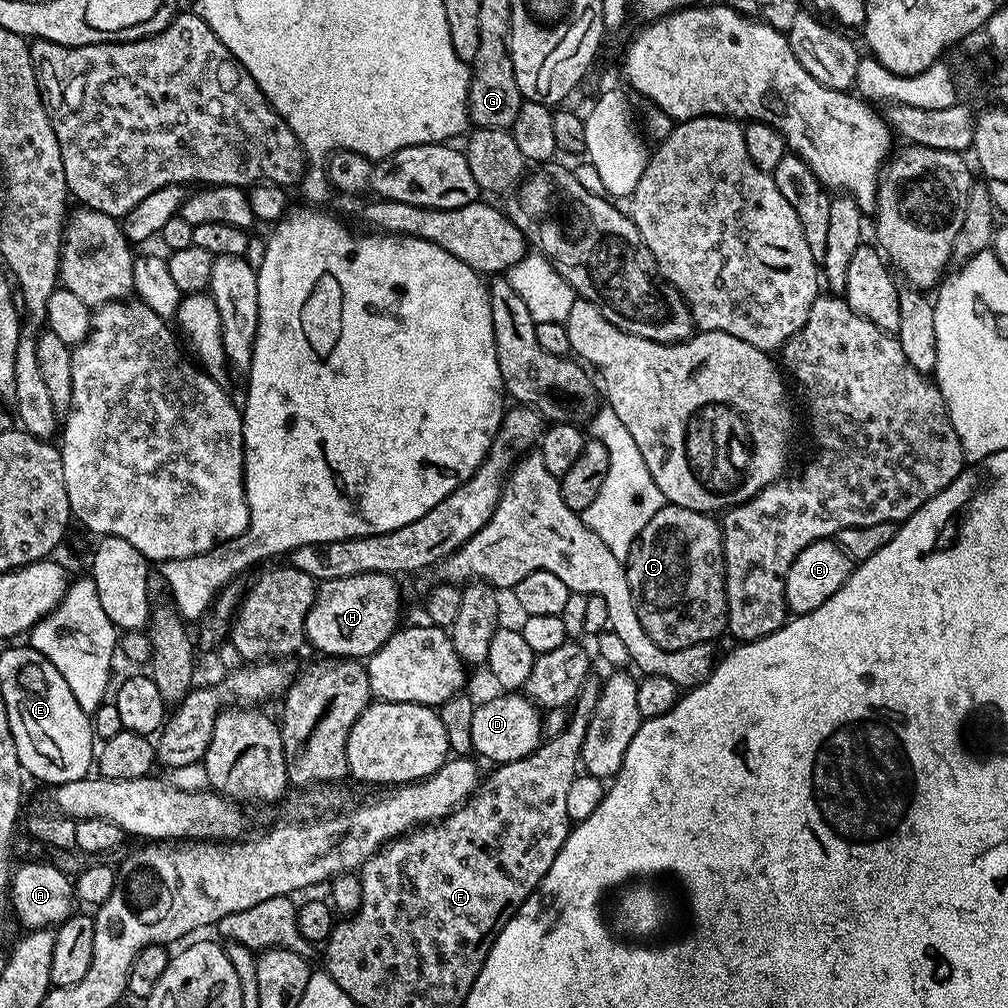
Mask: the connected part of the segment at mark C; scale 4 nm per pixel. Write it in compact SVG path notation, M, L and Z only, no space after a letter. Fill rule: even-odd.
M665 503L638 534L626 567L638 622L642 622L646 634L650 634L660 648L678 652L686 646L707 644L715 641L715 636L725 635L728 603L724 585L724 535L720 533L720 524L715 515Z

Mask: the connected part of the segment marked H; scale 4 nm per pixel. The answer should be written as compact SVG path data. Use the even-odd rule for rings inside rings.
M367 572L366 574L354 574L350 578L338 578L337 580L323 581L316 589L316 600L310 606L310 614L306 614L306 626L304 627L304 635L309 645L314 647L328 658L367 658L382 647L389 638L396 633L401 627L400 621L400 588L396 585L397 577L387 572Z

